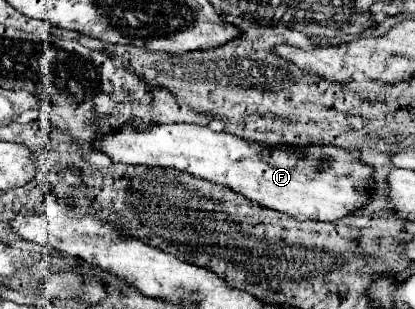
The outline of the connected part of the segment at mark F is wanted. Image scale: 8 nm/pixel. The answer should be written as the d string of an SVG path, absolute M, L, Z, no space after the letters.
M128 122L128 126L110 132L96 132L92 136L92 146L108 154L114 162L174 168L196 178L230 186L260 206L286 212L300 220L314 218L336 222L364 206L372 188L372 170L360 162L360 154L356 152L346 152L336 146L274 150L198 124L156 124L148 130L140 130L136 124Z

